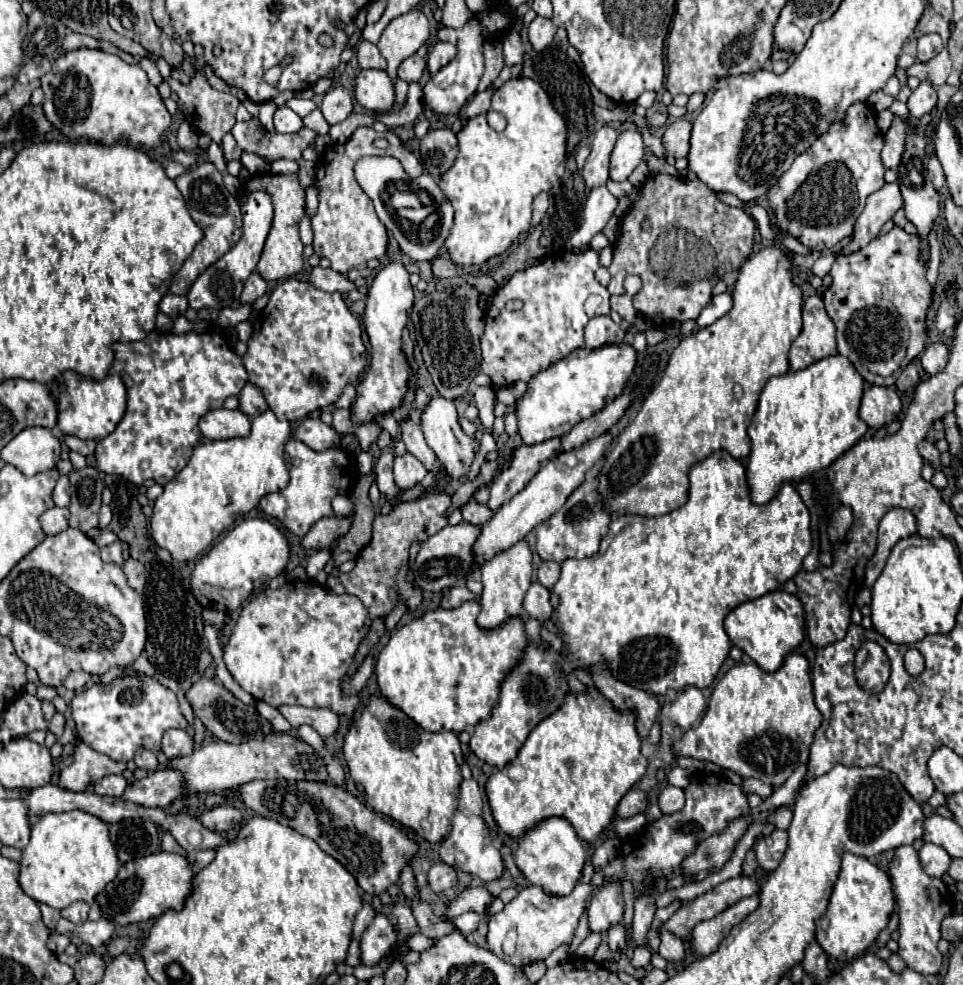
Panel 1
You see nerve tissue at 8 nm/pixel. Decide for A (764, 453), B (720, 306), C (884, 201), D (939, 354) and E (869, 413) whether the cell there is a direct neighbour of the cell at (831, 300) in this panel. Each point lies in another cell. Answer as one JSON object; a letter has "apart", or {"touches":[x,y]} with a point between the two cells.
{"A":{"touches":[853,367]},"B":"apart","C":{"touches":[859,249]},"D":{"touches":[923,351]},"E":{"touches":[880,385]}}

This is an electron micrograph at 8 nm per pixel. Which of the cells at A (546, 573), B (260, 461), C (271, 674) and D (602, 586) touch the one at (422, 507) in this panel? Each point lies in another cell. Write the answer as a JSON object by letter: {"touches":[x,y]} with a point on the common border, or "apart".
{"A":"apart","B":"apart","C":{"touches":[361,602]},"D":"apart"}

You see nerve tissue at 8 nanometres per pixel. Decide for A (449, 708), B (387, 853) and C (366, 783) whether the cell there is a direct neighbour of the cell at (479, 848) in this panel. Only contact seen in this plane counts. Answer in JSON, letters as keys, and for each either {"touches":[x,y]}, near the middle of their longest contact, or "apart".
{"A":"apart","B":"apart","C":{"touches":[450,830]}}

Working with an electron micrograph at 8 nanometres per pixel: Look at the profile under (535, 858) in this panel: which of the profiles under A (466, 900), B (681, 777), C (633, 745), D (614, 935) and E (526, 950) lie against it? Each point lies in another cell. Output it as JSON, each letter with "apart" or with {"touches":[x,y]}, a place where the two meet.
{"A":"apart","B":"apart","C":{"touches":[556,816]},"D":"apart","E":{"touches":[552,894]}}

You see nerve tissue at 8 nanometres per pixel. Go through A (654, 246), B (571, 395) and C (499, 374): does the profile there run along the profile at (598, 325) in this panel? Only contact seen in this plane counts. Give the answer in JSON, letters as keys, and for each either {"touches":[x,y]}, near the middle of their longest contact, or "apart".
{"A":"apart","B":{"touches":[603,346]},"C":{"touches":[587,323]}}

